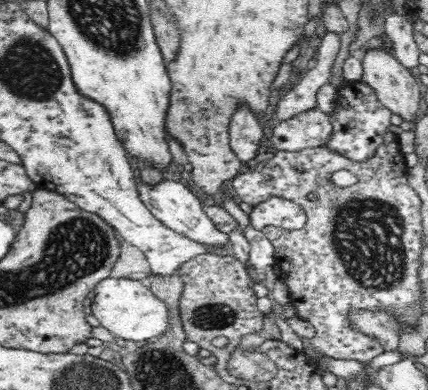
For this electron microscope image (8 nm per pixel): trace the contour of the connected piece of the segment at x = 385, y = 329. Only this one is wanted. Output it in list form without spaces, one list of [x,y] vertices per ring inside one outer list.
[[[359,310],[351,313],[351,324],[357,335],[366,334],[376,338],[383,347],[383,352],[394,352],[399,345],[401,332],[396,327],[394,317],[386,313],[368,313],[368,310]]]

